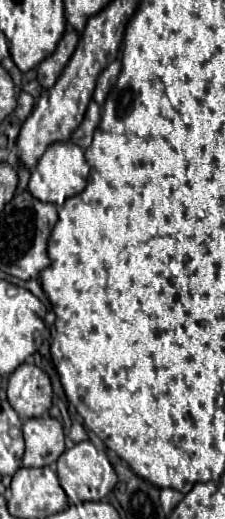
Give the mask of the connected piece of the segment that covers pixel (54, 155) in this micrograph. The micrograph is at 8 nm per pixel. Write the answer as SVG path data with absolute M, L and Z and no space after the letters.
M71 141L53 143L45 151L45 155L39 159L37 167L31 171L29 193L43 203L53 203L55 207L61 207L65 203L65 199L69 199L69 197L73 197L85 189L87 177L89 177L89 165L85 161L83 149Z

